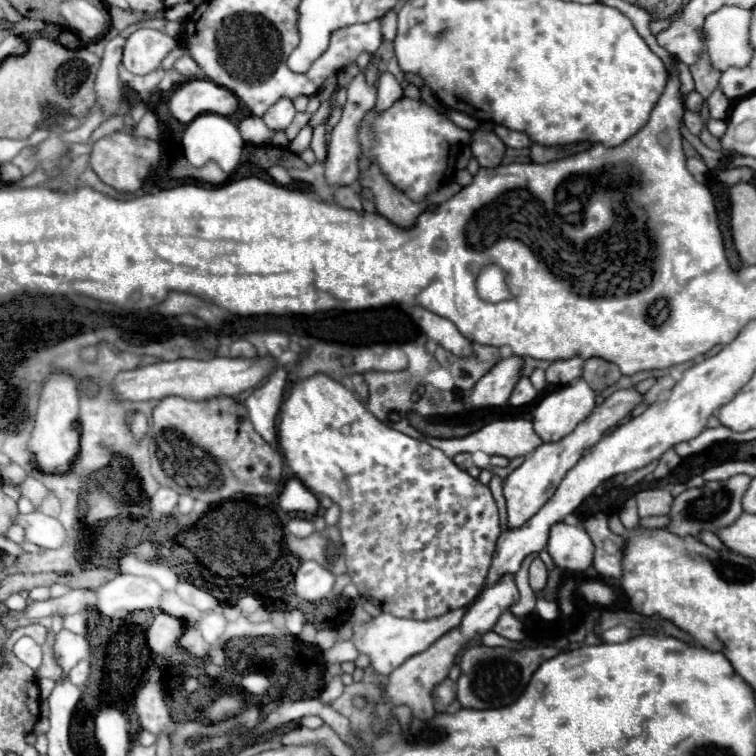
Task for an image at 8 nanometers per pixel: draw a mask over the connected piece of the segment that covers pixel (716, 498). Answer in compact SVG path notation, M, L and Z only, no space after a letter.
M738 474L724 482L706 482L702 488L684 490L682 494L678 494L674 498L670 514L668 514L670 524L664 528L676 536L694 536L696 540L700 540L702 532L718 532L720 528L734 524L742 514L740 500L742 500L742 494L746 492L750 480L752 480L750 476Z

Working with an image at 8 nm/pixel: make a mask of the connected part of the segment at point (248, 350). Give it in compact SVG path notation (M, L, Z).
M236 340L230 346L230 356L242 356L242 358L254 358L256 356L256 348L246 342L246 340Z

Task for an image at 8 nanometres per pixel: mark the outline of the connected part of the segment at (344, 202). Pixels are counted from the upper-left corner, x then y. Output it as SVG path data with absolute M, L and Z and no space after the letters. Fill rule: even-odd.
M336 188L336 204L344 206L344 208L352 208L352 210L362 210L362 204L360 204L360 198L358 198L358 192L356 188Z

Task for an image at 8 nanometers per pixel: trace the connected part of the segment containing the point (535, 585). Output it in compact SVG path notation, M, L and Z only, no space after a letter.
M534 558L532 566L530 566L530 586L534 592L542 592L546 588L546 580L548 580L548 570L544 566L544 562L540 558Z

